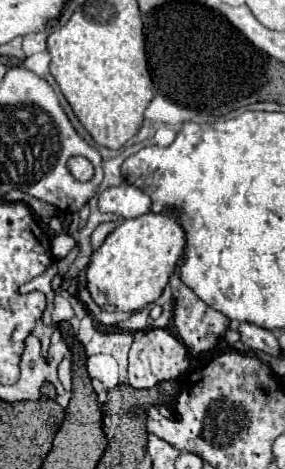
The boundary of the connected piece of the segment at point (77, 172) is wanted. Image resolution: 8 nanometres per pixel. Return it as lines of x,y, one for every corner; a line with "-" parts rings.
74,156
68,160
68,170
72,172
72,176
80,182
88,182
94,176
94,168
92,164
84,158
84,156

